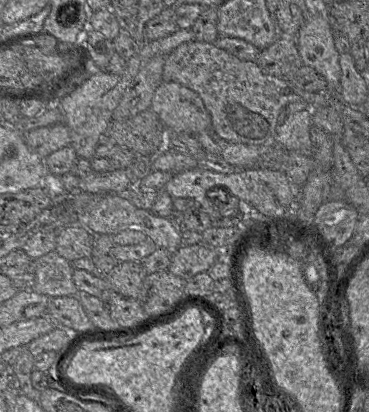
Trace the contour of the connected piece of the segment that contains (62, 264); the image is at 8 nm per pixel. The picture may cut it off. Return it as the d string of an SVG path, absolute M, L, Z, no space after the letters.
M55 250L35 260L33 290L50 298L77 296L72 263Z

